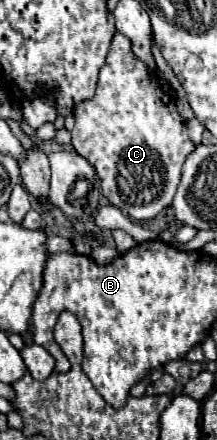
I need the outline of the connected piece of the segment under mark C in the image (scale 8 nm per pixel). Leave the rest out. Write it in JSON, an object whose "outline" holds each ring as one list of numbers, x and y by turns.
{"outline":[[115,31,113,35,107,61,99,73,95,95,91,99,77,103,73,115,73,147,79,155,83,155,85,159,89,159,89,163,95,165,103,195,109,199,111,205,119,207,123,215,131,217,133,221,147,221,173,203,177,185,181,181,181,167,187,155,193,153,197,145,189,139,189,127,185,119,179,115,175,99,159,83,159,77,153,71,149,71,145,63,137,59,137,55,133,55,129,39,125,39,125,35,121,35,119,31]]}

